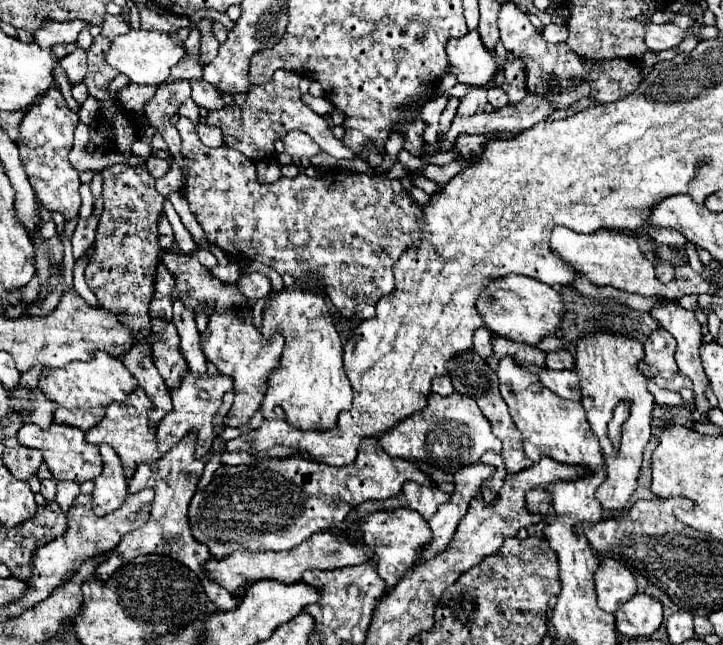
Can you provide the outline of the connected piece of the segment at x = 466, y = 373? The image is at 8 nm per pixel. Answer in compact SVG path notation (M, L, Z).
M465 351L465 353L459 353L457 357L453 357L453 361L449 361L447 365L449 369L449 377L451 377L451 383L455 387L455 391L459 393L467 393L471 395L479 409L483 411L483 415L491 421L491 427L493 427L493 433L497 435L497 439L503 443L503 463L505 463L505 469L509 475L513 473L519 473L527 467L533 465L533 461L523 453L523 443L521 443L521 433L519 429L513 425L513 419L511 415L507 413L507 405L505 401L501 401L501 393L499 393L499 381L497 381L497 373L475 353L475 351Z

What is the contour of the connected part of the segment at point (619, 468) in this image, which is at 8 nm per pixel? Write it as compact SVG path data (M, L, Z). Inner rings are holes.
M595 333L589 337L583 337L577 345L577 361L575 361L575 373L581 381L581 403L587 413L587 421L591 425L591 431L601 443L603 459L605 459L605 481L597 487L597 501L607 511L623 509L633 495L637 487L637 475L641 469L641 457L643 449L651 439L651 411L653 411L653 395L647 389L647 379L637 369L637 363L643 359L643 347L637 339L625 337L625 335L613 335L613 333ZM621 403L629 403L629 417L623 425L623 439L619 449L613 449L609 437L607 437L607 423L613 417L613 409Z

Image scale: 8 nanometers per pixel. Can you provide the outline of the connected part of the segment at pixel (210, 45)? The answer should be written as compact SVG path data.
M199 21L199 29L201 29L201 49L199 49L199 63L205 65L209 61L213 61L213 57L217 55L217 47L219 41L213 37L211 33L211 21Z

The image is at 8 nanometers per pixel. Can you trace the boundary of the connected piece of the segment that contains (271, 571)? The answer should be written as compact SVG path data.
M325 531L325 533L315 533L313 537L309 537L309 541L301 543L289 551L281 551L281 553L235 551L225 559L211 557L209 561L205 561L205 565L201 565L201 569L207 579L213 579L221 587L225 587L229 593L243 595L247 591L247 587L251 587L255 581L261 581L261 579L275 579L279 583L297 583L297 581L301 581L301 573L305 569L337 569L337 567L359 565L365 561L369 561L369 555L363 549L349 543L341 533Z

